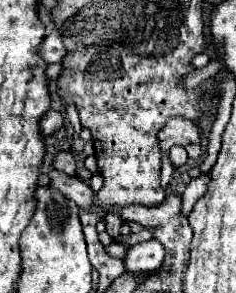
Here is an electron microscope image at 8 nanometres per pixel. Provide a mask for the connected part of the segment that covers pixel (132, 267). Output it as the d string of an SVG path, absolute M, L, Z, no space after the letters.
M157 239L137 243L125 255L125 269L127 271L153 271L163 265L165 249Z

